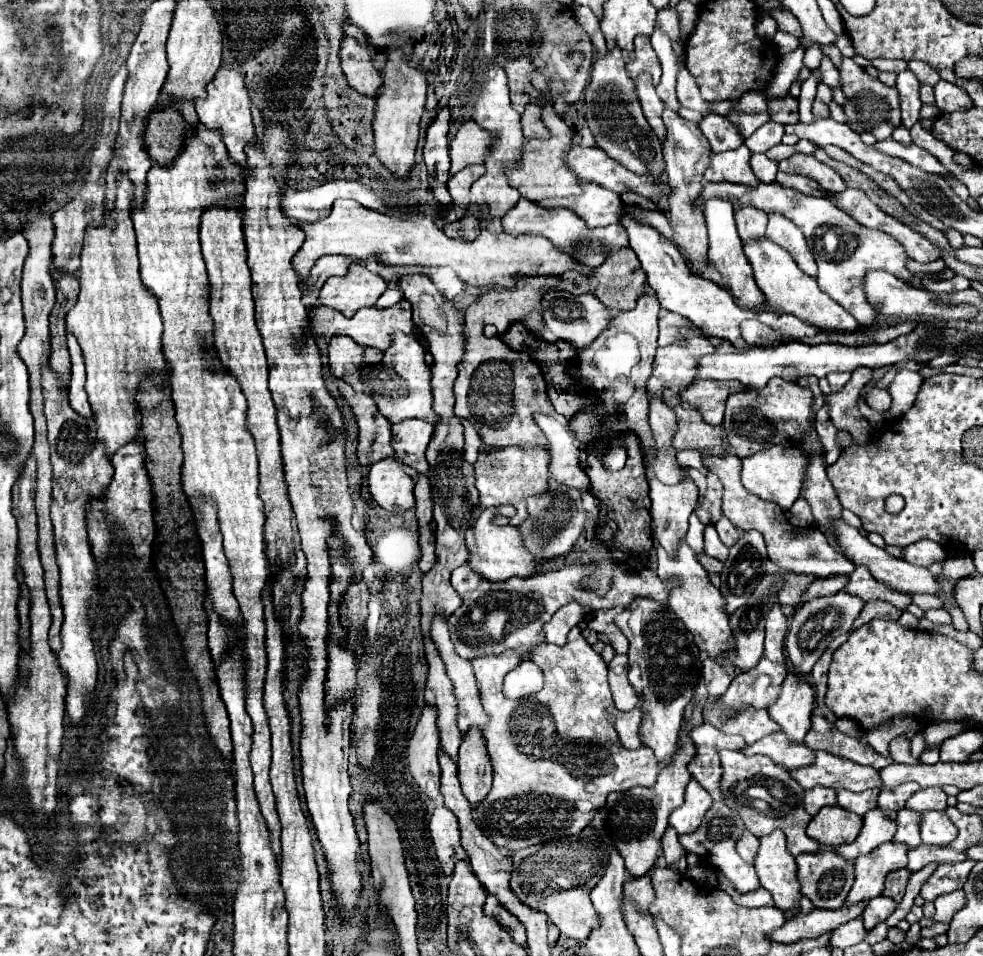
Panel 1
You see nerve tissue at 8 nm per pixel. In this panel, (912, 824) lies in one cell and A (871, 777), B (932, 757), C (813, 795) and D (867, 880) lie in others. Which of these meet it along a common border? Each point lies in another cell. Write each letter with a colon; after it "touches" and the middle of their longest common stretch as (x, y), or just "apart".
A: apart
B: apart
C: apart
D: touches (902, 842)

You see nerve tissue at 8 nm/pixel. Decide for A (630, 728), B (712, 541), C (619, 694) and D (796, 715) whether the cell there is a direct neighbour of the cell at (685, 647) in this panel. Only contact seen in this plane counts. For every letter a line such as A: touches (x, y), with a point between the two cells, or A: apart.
A: touches (640, 723)
B: apart
C: touches (629, 680)
D: apart

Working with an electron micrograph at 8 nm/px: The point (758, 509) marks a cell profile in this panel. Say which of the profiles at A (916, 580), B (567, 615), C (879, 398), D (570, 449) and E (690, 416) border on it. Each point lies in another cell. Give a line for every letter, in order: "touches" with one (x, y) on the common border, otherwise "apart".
A: touches (849, 559)
B: apart
C: apart
D: apart
E: touches (716, 454)

